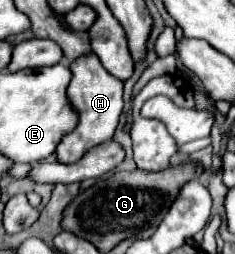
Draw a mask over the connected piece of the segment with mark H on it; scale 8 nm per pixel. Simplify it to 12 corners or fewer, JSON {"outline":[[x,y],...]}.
{"outline":[[95,53],[69,63],[79,121],[55,151],[65,163],[109,141],[123,111],[123,81]]}

